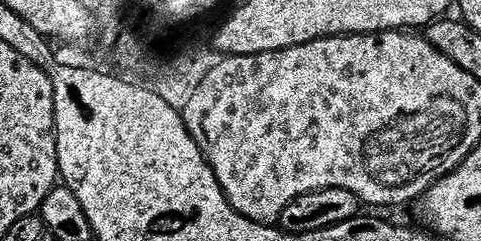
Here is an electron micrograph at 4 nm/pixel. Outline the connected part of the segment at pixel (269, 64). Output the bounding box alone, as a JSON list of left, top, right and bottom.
[187,34,459,223]

